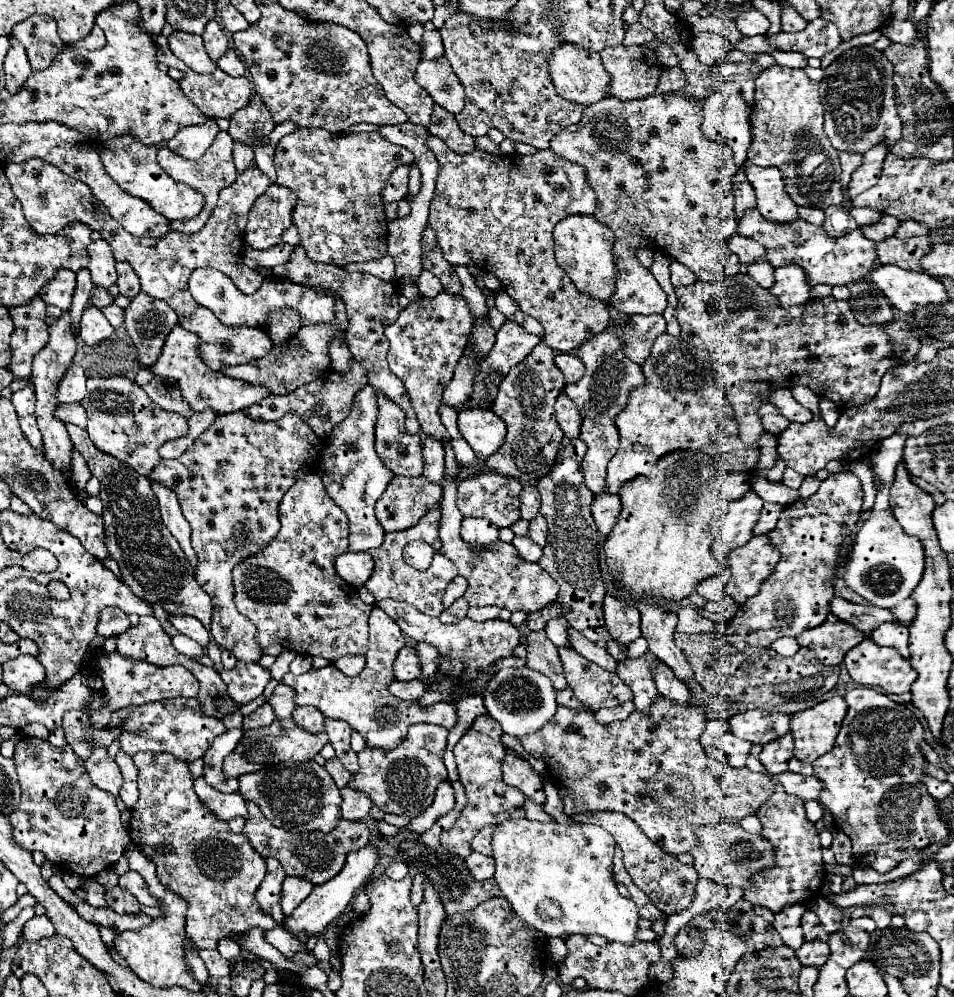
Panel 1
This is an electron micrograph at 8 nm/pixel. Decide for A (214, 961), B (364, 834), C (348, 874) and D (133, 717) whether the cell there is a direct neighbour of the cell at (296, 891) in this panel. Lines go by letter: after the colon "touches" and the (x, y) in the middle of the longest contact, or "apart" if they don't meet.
A: apart
B: touches (300, 876)
C: touches (301, 902)
D: apart

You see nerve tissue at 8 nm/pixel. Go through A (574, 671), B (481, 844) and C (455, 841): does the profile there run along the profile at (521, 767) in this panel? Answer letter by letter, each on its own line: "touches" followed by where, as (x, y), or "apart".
A: apart
B: apart
C: touches (505, 782)

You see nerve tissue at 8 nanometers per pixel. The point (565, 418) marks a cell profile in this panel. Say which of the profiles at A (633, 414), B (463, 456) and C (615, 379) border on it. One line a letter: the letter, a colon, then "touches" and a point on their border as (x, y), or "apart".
A: apart
B: apart
C: touches (576, 408)

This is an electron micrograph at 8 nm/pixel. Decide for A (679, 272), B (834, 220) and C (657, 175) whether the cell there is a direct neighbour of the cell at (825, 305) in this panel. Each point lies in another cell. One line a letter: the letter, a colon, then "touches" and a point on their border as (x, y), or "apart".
A: touches (686, 285)
B: apart
C: touches (717, 280)

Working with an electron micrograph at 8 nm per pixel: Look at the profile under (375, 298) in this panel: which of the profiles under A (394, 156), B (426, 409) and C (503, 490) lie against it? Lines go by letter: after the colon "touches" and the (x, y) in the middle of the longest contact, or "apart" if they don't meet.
A: touches (319, 262)
B: touches (396, 374)
C: apart

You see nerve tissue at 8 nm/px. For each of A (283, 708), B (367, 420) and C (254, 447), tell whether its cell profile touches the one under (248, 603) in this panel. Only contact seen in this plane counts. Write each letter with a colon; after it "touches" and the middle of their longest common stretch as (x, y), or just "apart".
A: apart
B: touches (337, 505)
C: touches (255, 554)

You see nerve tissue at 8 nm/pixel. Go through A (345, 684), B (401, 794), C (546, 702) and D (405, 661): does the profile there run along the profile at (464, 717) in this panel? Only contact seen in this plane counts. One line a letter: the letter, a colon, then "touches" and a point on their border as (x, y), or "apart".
A: touches (456, 716)
B: touches (446, 740)
C: touches (483, 703)
D: apart

